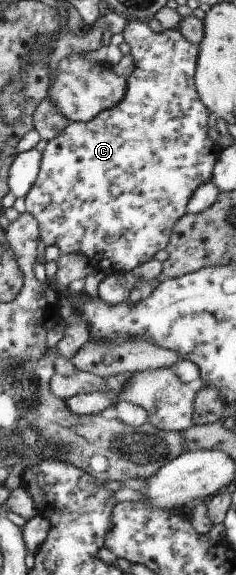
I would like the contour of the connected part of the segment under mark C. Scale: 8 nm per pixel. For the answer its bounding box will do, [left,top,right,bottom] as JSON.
[24,20,218,274]

